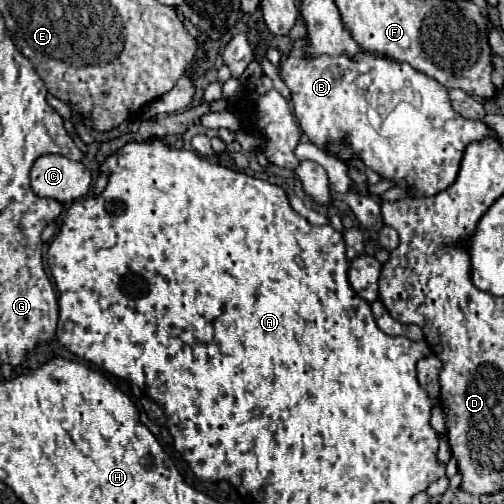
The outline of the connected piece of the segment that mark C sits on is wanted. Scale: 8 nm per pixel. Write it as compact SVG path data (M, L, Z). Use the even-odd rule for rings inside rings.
M44 154L34 162L30 180L36 196L74 202L88 194L92 176L80 162L68 160L60 154Z

